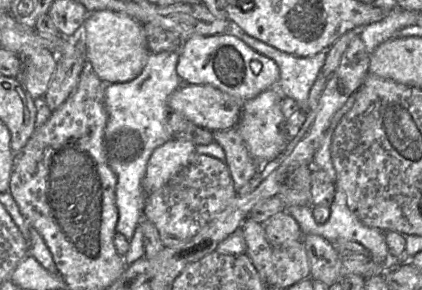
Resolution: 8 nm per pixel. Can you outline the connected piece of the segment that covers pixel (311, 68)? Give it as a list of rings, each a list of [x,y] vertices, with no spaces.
[[[240,31],[239,33],[223,33],[223,34],[234,34],[236,37],[240,38],[247,45],[249,45],[252,49],[254,49],[258,53],[273,60],[277,64],[279,71],[280,71],[280,78],[277,83],[277,89],[279,90],[281,95],[283,97],[289,97],[289,98],[294,99],[297,102],[297,104],[299,105],[300,109],[303,110],[303,112],[306,113],[308,111],[306,108],[306,103],[308,100],[309,92],[324,65],[325,58],[326,58],[325,51],[318,52],[317,54],[312,55],[312,56],[299,57],[299,56],[295,56],[295,55],[291,55],[291,54],[282,52],[282,51],[274,48],[273,46],[270,46],[254,37],[251,37],[250,35],[248,35],[247,33],[242,32],[242,31]]]

